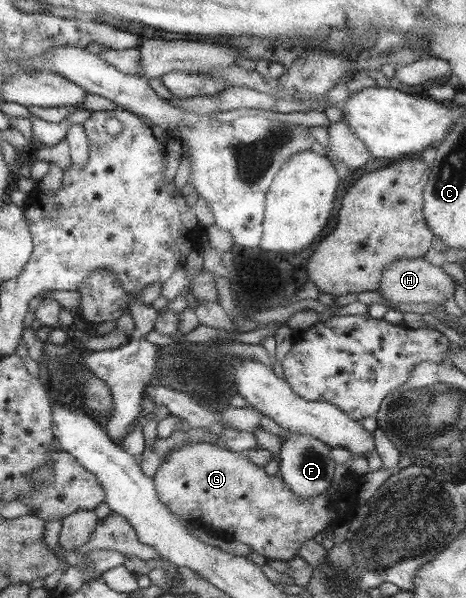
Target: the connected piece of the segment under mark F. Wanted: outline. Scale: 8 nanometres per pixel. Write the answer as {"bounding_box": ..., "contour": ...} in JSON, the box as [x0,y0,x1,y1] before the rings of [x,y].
{"bounding_box":[278,433,336,499],"contour":[[[290,433],[289,436],[281,437],[281,439],[282,448],[278,474],[292,488],[292,491],[303,499],[323,495],[324,491],[331,487],[336,467],[336,463],[330,456],[329,445],[310,435],[301,435],[300,433]]]}

